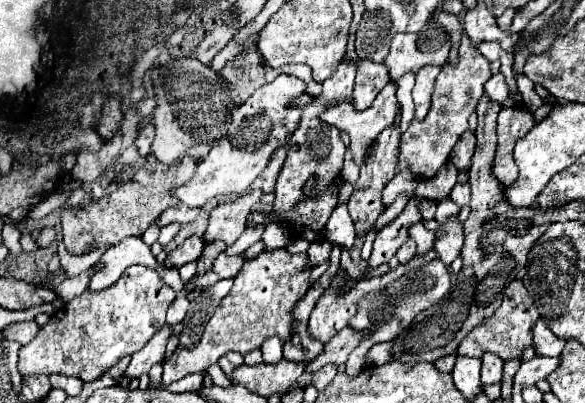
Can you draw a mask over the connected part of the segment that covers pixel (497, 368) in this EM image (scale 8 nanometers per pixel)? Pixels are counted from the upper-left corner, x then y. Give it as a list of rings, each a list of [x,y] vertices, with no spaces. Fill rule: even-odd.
[[[483,352],[481,358],[481,382],[485,386],[501,382],[503,376],[503,360],[499,356],[495,356],[493,352]]]

